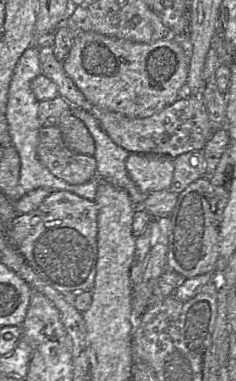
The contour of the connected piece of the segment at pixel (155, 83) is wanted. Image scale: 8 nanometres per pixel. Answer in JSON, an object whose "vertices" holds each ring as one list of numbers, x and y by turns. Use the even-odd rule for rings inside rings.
{"vertices":[[90,31,74,35,63,68,90,105,132,118,147,118,184,94,189,62,189,54,173,36,146,44]]}

